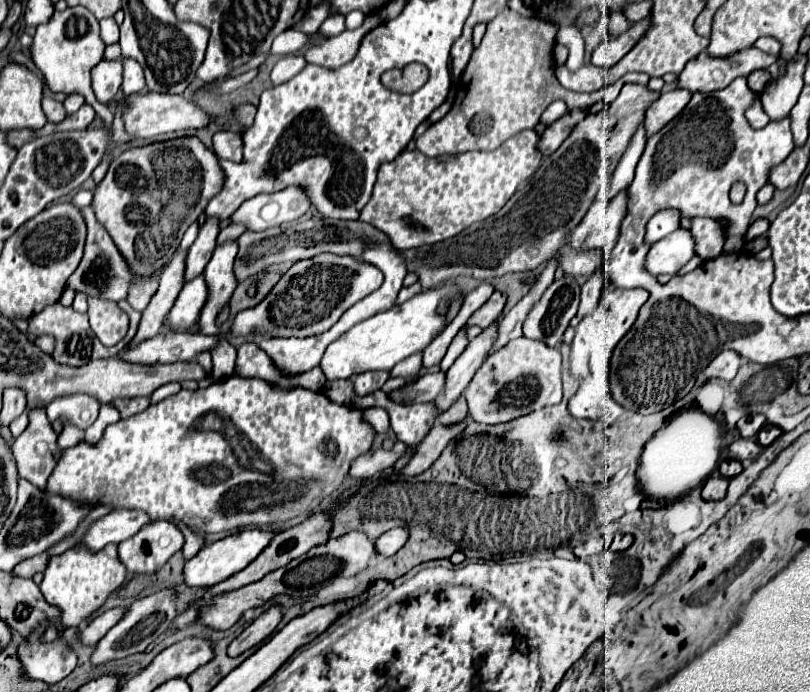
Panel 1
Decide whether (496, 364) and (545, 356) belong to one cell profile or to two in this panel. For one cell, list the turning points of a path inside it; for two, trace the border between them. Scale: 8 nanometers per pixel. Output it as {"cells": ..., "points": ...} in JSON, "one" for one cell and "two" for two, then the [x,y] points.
{"cells":"one","points":[[504,368]]}

